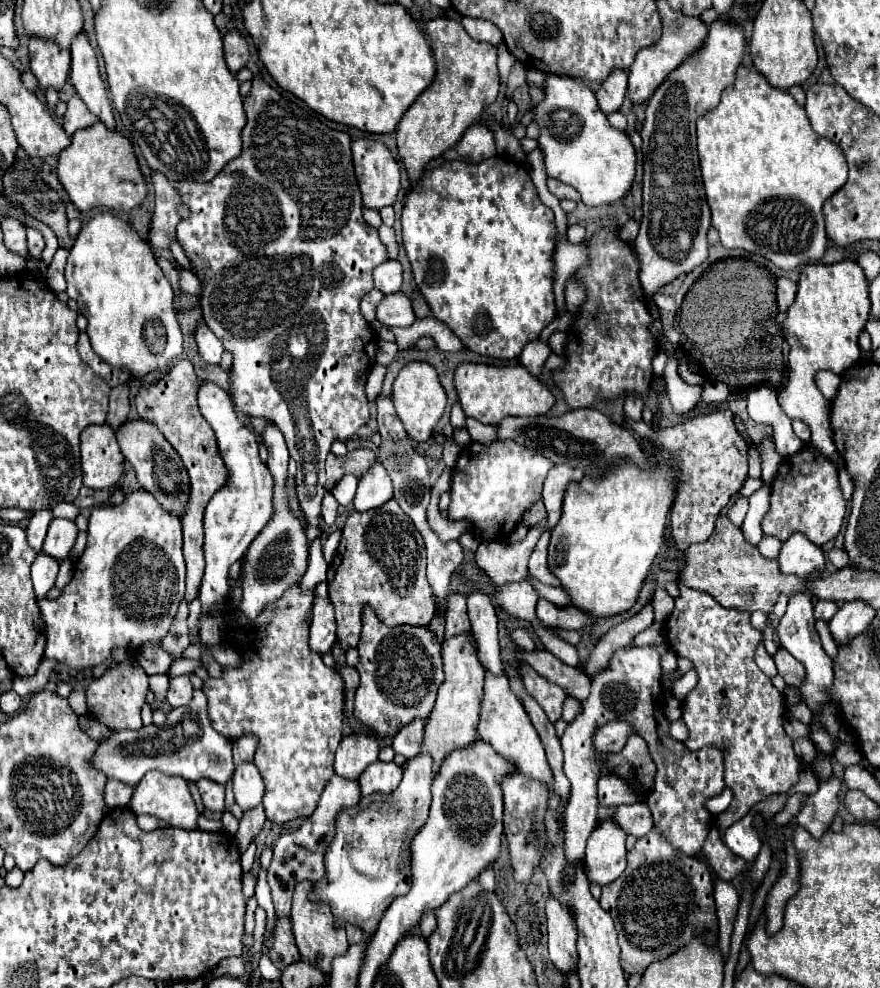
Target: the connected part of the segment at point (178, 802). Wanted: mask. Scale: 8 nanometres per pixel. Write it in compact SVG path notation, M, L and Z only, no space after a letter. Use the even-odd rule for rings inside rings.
M150 771L142 777L142 783L138 783L134 797L130 801L130 809L136 815L142 813L156 815L158 819L164 819L172 827L180 827L180 829L196 829L196 821L198 821L198 809L190 795L188 781L184 781L180 775L162 775L160 771Z

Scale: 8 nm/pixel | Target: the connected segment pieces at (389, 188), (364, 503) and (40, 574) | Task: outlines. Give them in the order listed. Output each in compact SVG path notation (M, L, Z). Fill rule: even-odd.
M374 139L352 141L352 163L362 193L362 203L366 209L380 211L382 207L392 205L396 201L396 195L400 191L400 165L384 143L378 143Z
M374 463L358 483L354 497L356 511L370 511L382 507L392 497L392 480L388 477L382 463Z
M40 553L32 563L32 583L38 599L46 599L46 593L54 587L58 575L58 559Z

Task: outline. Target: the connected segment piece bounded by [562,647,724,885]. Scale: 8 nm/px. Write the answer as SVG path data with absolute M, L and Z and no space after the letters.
M626 647L626 649L618 649L612 655L610 667L604 669L594 681L592 681L592 691L590 697L586 701L582 701L584 711L576 717L574 723L568 725L564 737L562 737L562 749L564 749L564 773L572 783L572 793L564 811L564 855L568 857L570 869L566 873L566 877L562 879L562 885L568 885L574 879L574 867L584 859L584 847L586 847L586 839L590 837L592 829L596 827L598 819L596 819L596 811L598 811L598 779L600 779L600 769L602 769L602 759L600 755L594 751L594 743L592 743L592 735L598 727L606 725L608 721L618 721L618 719L626 719L628 723L636 725L638 733L642 735L648 743L648 751L652 760L656 765L656 783L652 793L646 797L646 803L652 811L654 817L654 827L682 853L686 855L696 855L710 831L712 825L712 813L708 813L708 809L704 807L706 799L718 795L724 789L724 755L718 747L714 745L706 745L698 751L686 751L684 743L674 741L668 737L670 722L662 710L662 683L660 683L660 653L656 647Z

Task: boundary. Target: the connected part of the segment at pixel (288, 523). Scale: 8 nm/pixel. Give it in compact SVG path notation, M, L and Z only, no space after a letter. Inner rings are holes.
M274 423L266 425L264 433L262 433L262 441L268 449L268 469L274 475L274 515L268 521L268 525L262 529L262 533L252 541L248 553L246 553L246 561L242 565L242 603L238 609L230 611L230 617L234 623L240 623L242 627L246 627L248 621L252 621L254 617L258 617L264 611L264 605L274 603L276 599L282 597L282 593L294 585L296 581L302 579L302 575L306 573L308 567L308 551L306 551L306 533L304 533L304 525L298 517L294 517L288 509L288 501L286 501L286 469L288 469L288 447L284 441L282 431L276 429Z

